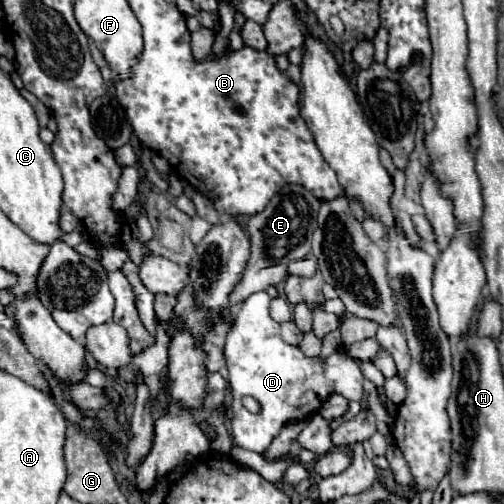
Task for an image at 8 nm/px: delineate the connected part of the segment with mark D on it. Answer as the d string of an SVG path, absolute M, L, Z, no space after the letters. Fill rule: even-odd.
M259 291L259 293L251 293L235 311L235 321L227 333L227 343L225 343L225 361L227 361L227 379L229 385L233 389L233 407L231 407L231 441L235 447L241 449L249 449L255 453L265 453L269 449L269 443L279 435L281 427L289 421L303 421L311 415L315 415L321 407L321 403L333 395L339 393L343 397L347 397L349 401L361 401L363 397L363 375L359 371L359 367L351 361L345 359L341 353L333 353L331 357L327 357L325 361L309 359L301 353L299 347L287 345L281 339L279 333L279 323L273 321L269 317L269 295L267 291ZM243 395L251 395L253 399L257 399L261 411L259 413L249 413L243 405L241 405L241 397Z

